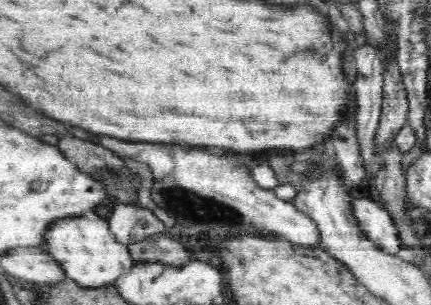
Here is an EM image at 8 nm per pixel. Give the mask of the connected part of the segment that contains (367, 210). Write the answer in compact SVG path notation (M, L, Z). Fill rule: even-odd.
M355 199L350 211L367 239L385 253L397 256L403 246L393 217L385 207L370 199Z

